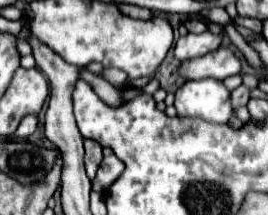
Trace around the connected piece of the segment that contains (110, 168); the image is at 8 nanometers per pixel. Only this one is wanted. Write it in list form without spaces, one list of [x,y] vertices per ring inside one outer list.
[[[115,155],[103,157],[99,171],[97,171],[95,179],[91,181],[91,183],[93,183],[93,191],[97,191],[97,193],[107,191],[109,185],[111,185],[111,183],[121,175],[121,173],[123,173],[123,169],[125,169],[125,167],[123,167],[121,159],[117,159]]]

